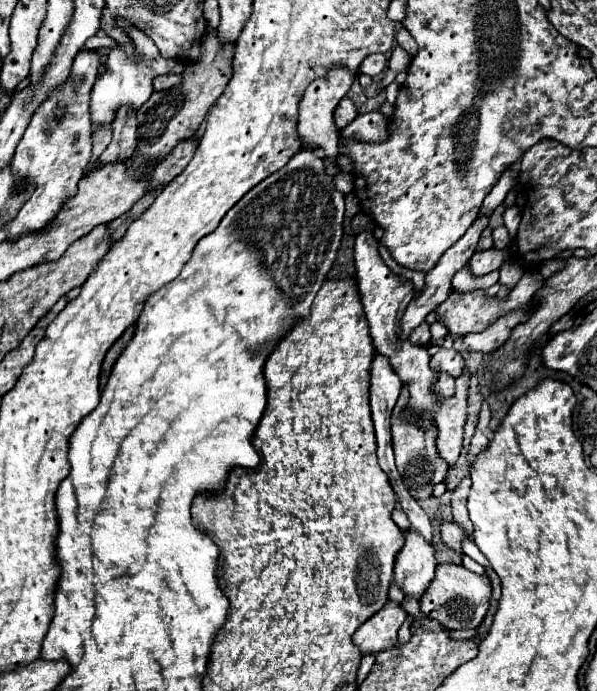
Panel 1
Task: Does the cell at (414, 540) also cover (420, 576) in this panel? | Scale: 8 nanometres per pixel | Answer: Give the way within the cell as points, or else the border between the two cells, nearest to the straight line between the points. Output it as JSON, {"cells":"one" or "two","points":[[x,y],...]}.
{"cells":"one","points":[[427,569]]}

